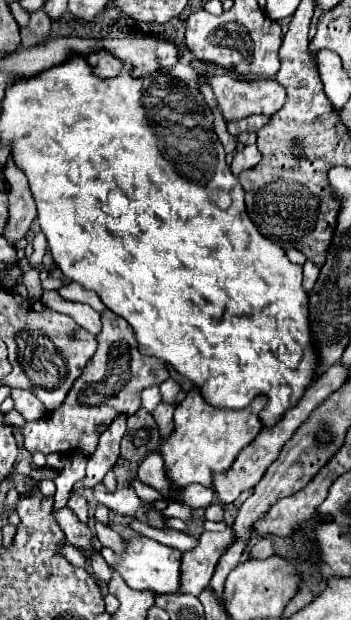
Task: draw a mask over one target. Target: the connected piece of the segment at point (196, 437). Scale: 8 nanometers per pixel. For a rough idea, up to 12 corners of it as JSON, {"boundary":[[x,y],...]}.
{"boundary":[[193,388],[157,448],[173,490],[213,488],[259,430],[255,398],[213,408]]}

